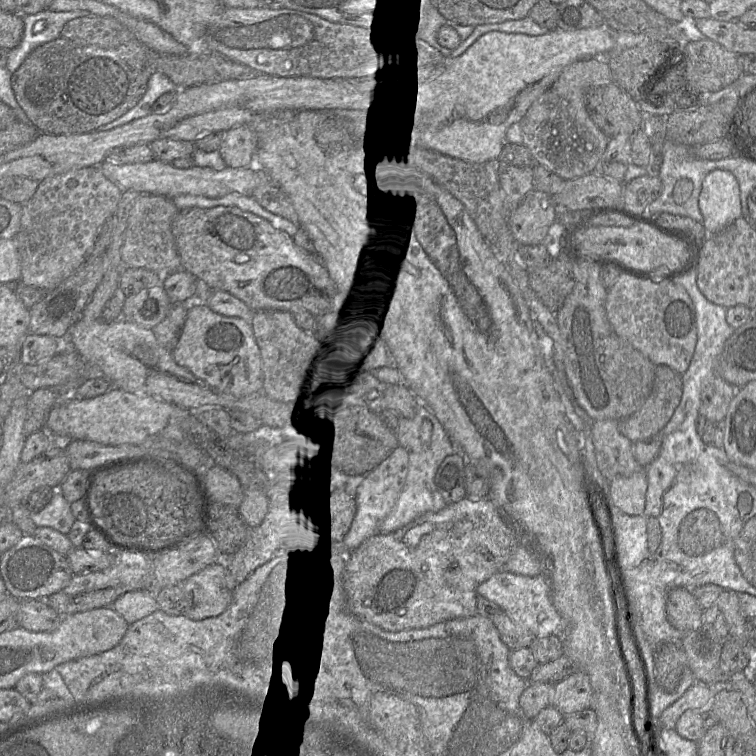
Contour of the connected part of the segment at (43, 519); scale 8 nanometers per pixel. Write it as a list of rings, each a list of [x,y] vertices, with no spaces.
[[[54,490],[51,501],[42,510],[31,512],[31,519],[37,527],[48,527],[68,534],[76,521],[70,506],[71,503]]]

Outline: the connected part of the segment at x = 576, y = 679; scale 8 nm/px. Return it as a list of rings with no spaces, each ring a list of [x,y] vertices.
[[[580,670],[552,685],[550,705],[562,715],[570,715],[589,708],[592,701],[592,686],[589,676]]]

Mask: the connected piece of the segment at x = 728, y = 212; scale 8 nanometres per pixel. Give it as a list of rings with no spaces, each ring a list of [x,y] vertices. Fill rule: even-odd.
[[[721,169],[709,172],[702,182],[698,206],[708,235],[741,217],[740,190],[734,175]]]

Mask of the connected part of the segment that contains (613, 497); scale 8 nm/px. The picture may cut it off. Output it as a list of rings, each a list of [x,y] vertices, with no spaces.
[[[645,468],[627,477],[614,478],[609,484],[608,509],[615,508],[628,515],[640,515],[645,509],[646,491]]]

